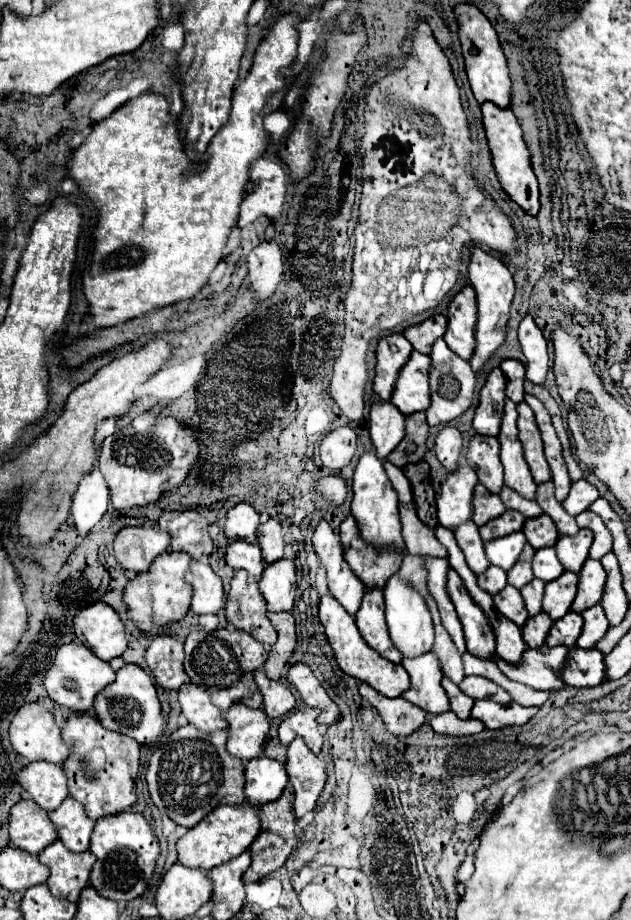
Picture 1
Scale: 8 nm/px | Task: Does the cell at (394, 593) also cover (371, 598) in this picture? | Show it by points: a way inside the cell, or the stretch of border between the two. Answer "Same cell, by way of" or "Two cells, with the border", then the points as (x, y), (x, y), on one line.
Two cells, with the border (383, 590), (386, 623), (388, 626), (389, 638), (391, 639), (393, 646), (395, 646), (395, 648), (403, 655), (403, 658)

